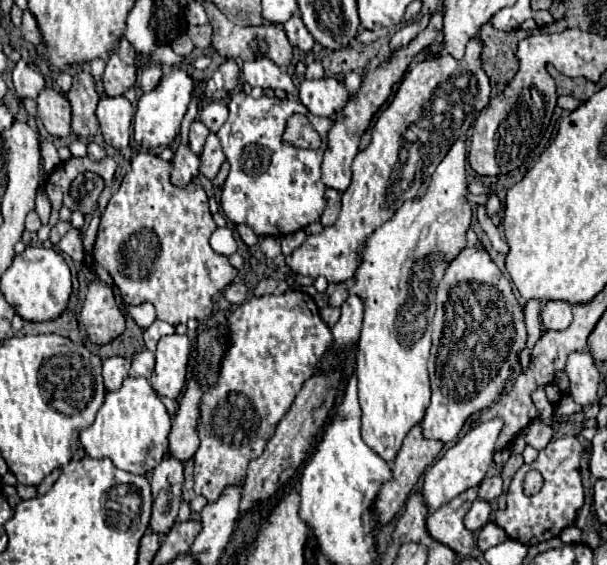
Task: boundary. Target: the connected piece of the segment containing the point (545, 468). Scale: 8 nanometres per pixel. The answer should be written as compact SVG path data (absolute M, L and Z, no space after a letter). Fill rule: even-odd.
M565 436L559 440L551 440L547 448L543 448L533 464L525 464L517 470L507 490L507 508L495 510L495 524L501 526L511 540L519 540L525 546L533 546L545 540L559 536L567 526L573 526L577 520L577 512L585 504L585 492L579 472L581 444L575 436ZM527 470L539 470L543 476L541 492L533 496L523 494L523 476Z

